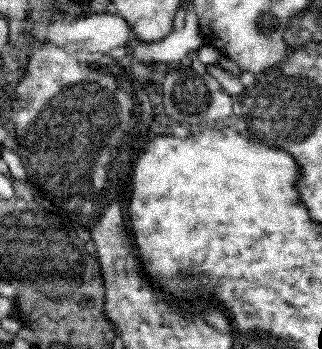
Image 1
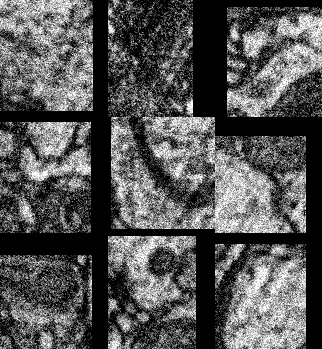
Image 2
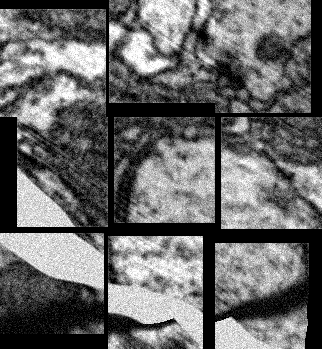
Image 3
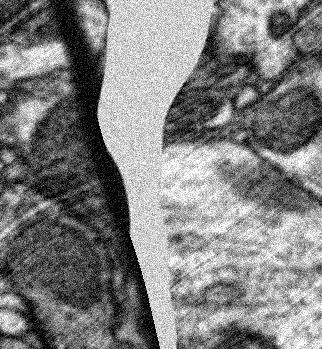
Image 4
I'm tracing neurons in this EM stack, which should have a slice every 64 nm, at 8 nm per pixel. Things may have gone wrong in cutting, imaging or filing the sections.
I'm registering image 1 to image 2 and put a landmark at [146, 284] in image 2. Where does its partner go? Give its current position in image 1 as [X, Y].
[250, 45]

